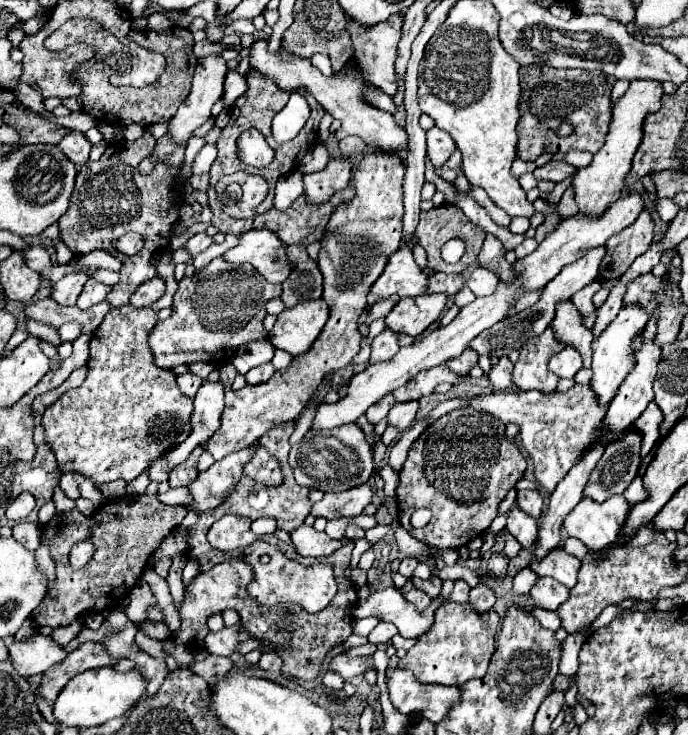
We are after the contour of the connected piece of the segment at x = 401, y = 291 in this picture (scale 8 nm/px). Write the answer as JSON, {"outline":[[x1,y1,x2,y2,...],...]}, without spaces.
{"outline":[[400,246,390,254,384,272,374,282,372,292,368,296,368,304,378,302,380,298,390,296,420,296,426,292,426,274,420,266,416,266,412,250,408,246]]}

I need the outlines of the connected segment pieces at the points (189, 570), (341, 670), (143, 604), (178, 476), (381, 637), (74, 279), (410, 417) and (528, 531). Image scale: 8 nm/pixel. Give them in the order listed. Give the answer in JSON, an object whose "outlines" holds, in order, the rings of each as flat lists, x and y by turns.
{"outlines":[[[187,559,186,566,183,570,182,581,184,585,188,584,199,573,199,564,194,559]],[[344,654,334,656,334,658,330,660,330,664,328,664,328,668,330,668,332,672,338,672,346,682,352,680,354,676,360,676,360,674,366,670,366,666,374,666,374,664,372,664,372,658,368,658,368,662,364,662,362,658,348,658,348,656,344,656]],[[140,580,140,582,134,586,134,590,132,590,130,598,128,598,126,614,128,614,128,618,132,618,132,622,144,622,144,620,148,620,148,610,154,608,156,602,158,602,158,600,156,600,156,596,152,594,150,586,148,586,144,580]],[[194,448,192,454,188,456,186,462,178,464,172,472,170,472,170,486,172,488,180,488,180,486,188,486,188,482,194,482,196,476,198,476,198,470,196,470,196,464,198,464,198,458,200,454,204,452,204,448]],[[380,622,380,624,372,630,370,640,372,640,372,642,386,642,386,640,390,640,390,638,392,638,392,634,394,634,394,632,396,632,396,630,394,630,394,626,392,626,392,624]],[[88,268,88,270,76,270,76,272,70,272,66,274,60,282,56,282,56,286,52,288,52,298,64,306,72,306,76,304,76,298,78,294,82,292,84,288,84,282,88,278,92,278,90,270,96,270,96,268]],[[404,402,404,404,394,404,392,410,388,412,388,426,398,428,398,432,404,432,414,424,414,416,418,410,418,402]],[[518,506,508,510,506,530,522,544,522,548,528,548,536,540,536,534,538,534,536,520,528,518,528,514,524,514,524,510,520,510]]]}

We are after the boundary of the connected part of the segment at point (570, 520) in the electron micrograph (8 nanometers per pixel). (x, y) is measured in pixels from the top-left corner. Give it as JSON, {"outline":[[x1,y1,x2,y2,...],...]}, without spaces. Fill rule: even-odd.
{"outline":[[618,494,608,498,608,502,592,502,590,498,582,498,564,518,562,528,568,536,582,540,592,552,598,552,602,546,616,542,628,506,626,498]]}

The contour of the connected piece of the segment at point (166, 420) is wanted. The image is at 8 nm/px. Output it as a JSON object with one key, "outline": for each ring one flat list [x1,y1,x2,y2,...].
{"outline":[[164,254,156,266,158,274,164,274,164,280,168,284,164,298,148,308,134,308,130,304,112,308,104,322,96,328,92,340,90,340,90,360,88,360,88,374,84,384,78,388,72,388,64,392,54,404,46,408,42,414,42,428,46,436,46,444,56,456,60,472,74,472,80,474,86,480,92,480,98,486,114,482,118,478,132,482,138,474,142,474,150,460,154,460,158,454,162,454,168,448,174,448,178,442,182,442,190,432,190,412,192,412,192,400,184,396,176,384,176,374,172,370,162,370,154,364,152,352,148,348,148,334,156,326,156,310,162,306,172,304,172,296,178,288,178,282,174,280,174,264,170,262,170,254]]}

